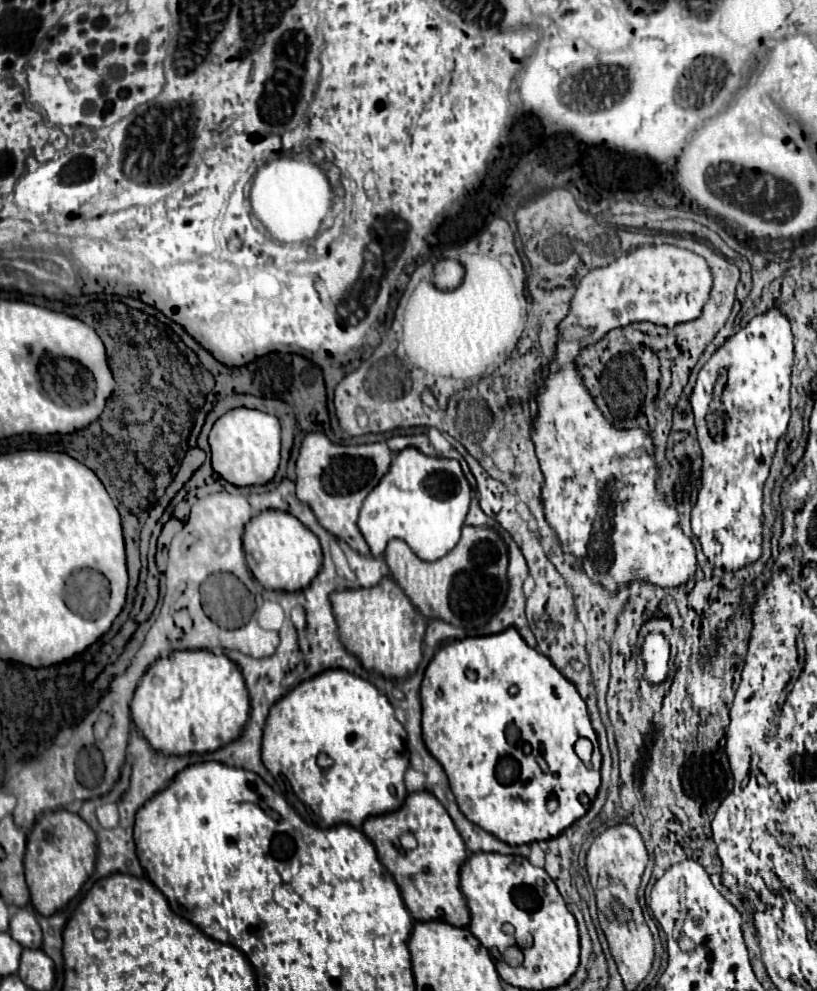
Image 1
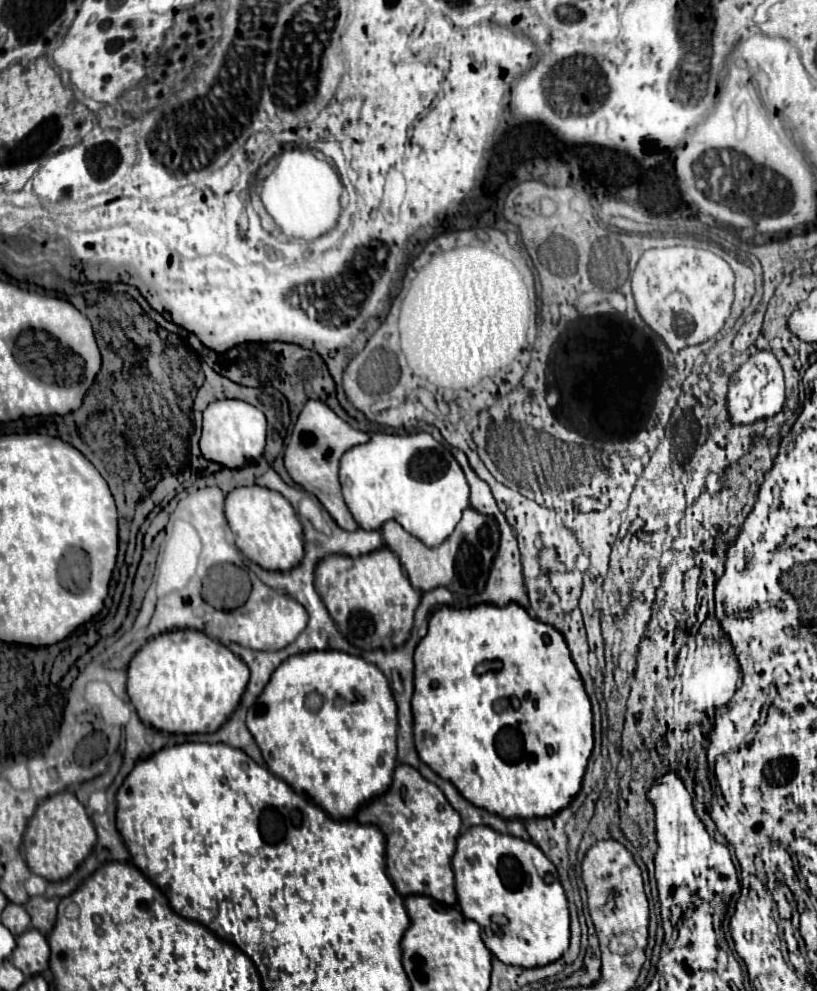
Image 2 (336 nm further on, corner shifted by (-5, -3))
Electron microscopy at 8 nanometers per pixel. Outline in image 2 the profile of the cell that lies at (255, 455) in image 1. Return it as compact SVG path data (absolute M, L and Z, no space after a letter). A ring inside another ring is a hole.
M221 400L221 402L213 402L203 412L203 434L199 446L203 458L211 462L217 462L225 468L243 468L263 458L265 442L267 442L265 414L247 402Z

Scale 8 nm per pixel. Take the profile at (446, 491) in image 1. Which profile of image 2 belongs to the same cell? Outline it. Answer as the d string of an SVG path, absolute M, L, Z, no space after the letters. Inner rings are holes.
M417 432L417 434L373 434L371 442L363 446L355 446L355 450L349 450L343 456L339 480L343 486L343 498L347 502L347 508L351 510L355 522L363 530L379 530L387 520L399 522L409 534L419 538L427 548L441 546L455 526L461 520L461 514L465 508L469 508L469 484L465 480L465 474L459 466L459 462L453 458L453 454L439 444L431 434Z

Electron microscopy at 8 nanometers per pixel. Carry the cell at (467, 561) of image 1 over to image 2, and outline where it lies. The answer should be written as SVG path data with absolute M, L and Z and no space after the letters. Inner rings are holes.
M467 508L463 512L463 518L455 532L447 538L437 548L427 548L421 540L411 536L409 532L403 530L397 522L385 522L381 528L381 536L385 540L385 546L391 548L399 562L401 568L407 572L407 578L411 586L419 592L429 592L439 586L451 590L453 594L459 596L473 596L485 590L489 570L493 564L493 558L499 550L499 526L491 516L485 516L473 508Z

